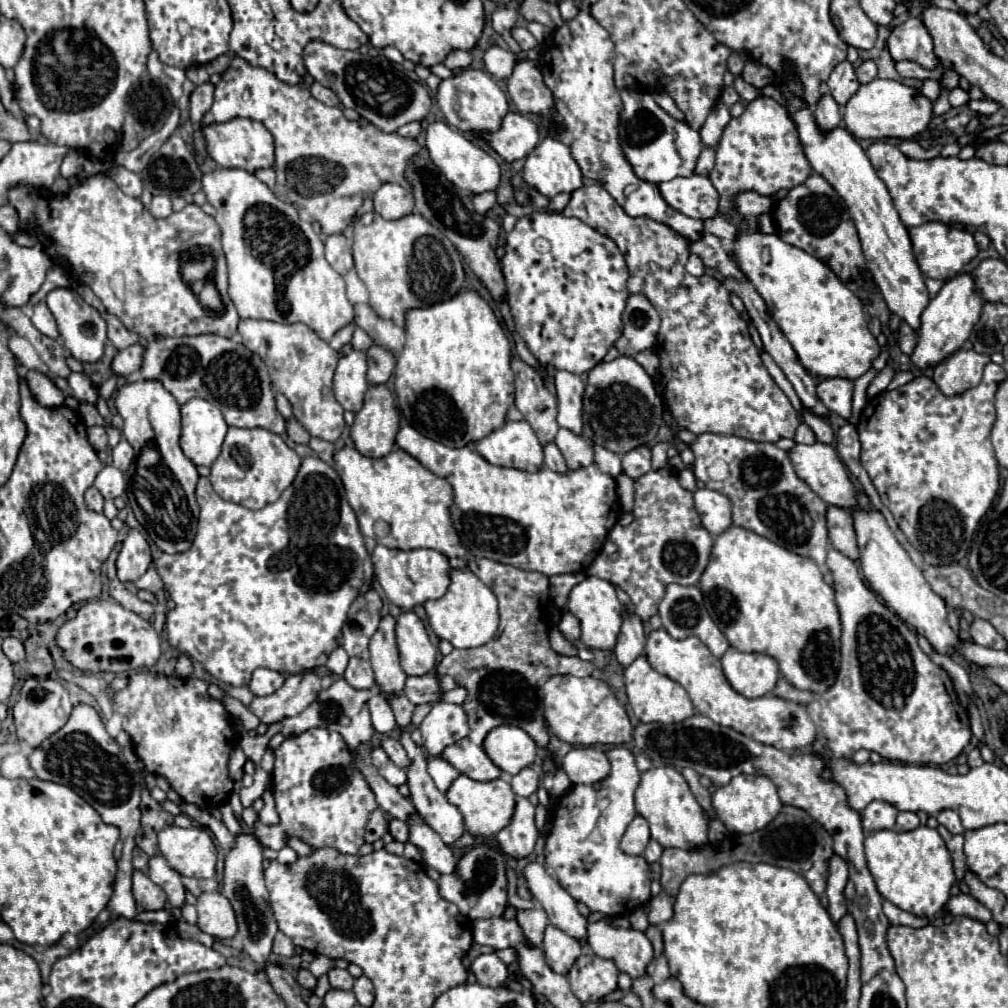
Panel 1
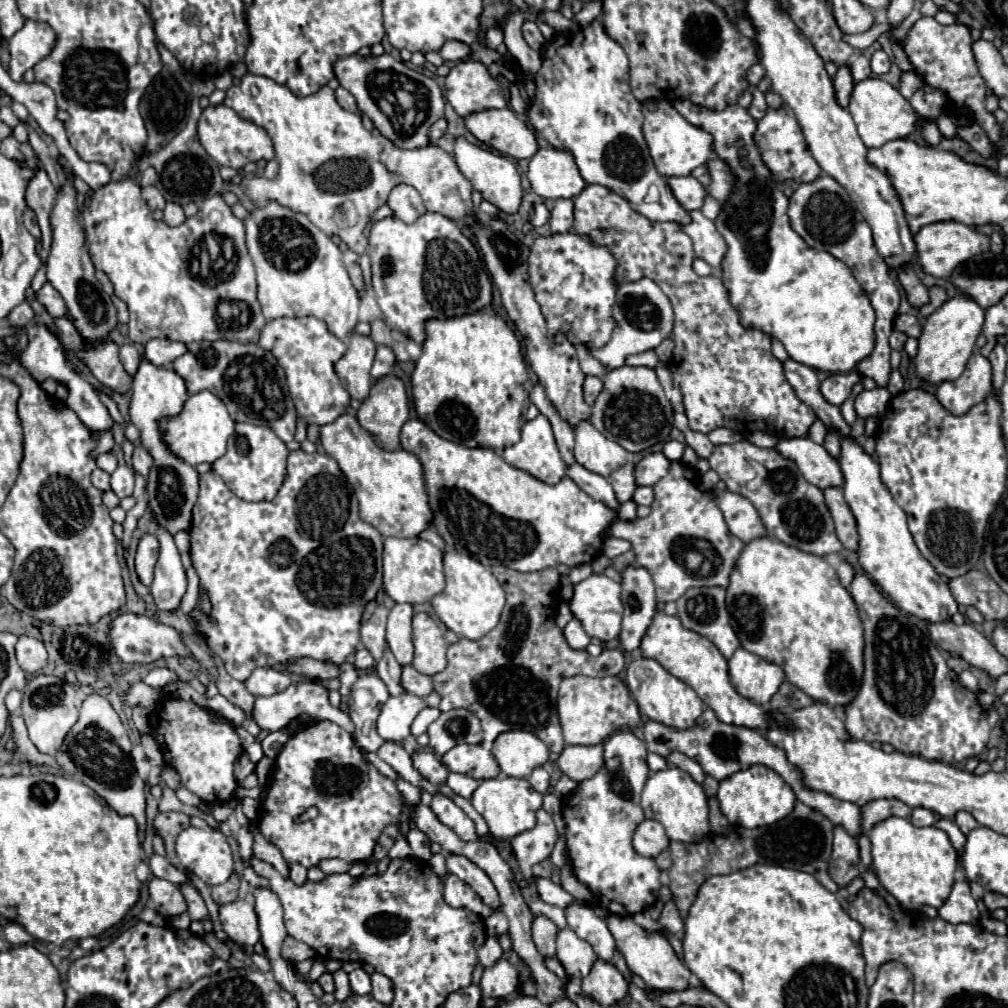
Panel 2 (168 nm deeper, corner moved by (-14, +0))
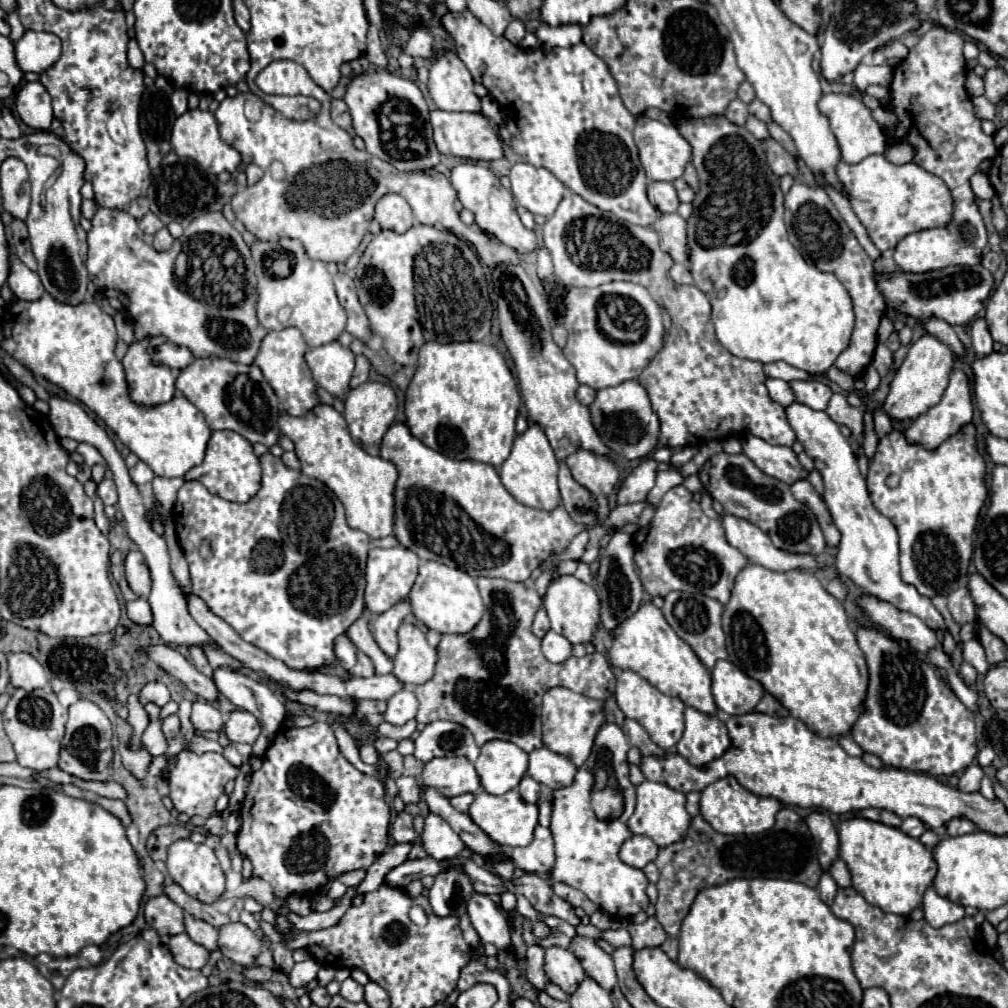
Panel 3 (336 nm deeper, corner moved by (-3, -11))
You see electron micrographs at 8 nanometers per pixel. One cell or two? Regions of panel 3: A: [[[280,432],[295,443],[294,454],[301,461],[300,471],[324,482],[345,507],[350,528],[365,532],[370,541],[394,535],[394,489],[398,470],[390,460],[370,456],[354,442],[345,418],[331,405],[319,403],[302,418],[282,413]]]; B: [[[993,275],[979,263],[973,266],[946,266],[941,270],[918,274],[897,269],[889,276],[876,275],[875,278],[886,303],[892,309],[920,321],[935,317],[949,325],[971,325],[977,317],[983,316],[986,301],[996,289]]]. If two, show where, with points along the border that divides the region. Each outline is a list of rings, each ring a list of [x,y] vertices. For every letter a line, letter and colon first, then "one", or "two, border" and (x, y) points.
A: one
B: one

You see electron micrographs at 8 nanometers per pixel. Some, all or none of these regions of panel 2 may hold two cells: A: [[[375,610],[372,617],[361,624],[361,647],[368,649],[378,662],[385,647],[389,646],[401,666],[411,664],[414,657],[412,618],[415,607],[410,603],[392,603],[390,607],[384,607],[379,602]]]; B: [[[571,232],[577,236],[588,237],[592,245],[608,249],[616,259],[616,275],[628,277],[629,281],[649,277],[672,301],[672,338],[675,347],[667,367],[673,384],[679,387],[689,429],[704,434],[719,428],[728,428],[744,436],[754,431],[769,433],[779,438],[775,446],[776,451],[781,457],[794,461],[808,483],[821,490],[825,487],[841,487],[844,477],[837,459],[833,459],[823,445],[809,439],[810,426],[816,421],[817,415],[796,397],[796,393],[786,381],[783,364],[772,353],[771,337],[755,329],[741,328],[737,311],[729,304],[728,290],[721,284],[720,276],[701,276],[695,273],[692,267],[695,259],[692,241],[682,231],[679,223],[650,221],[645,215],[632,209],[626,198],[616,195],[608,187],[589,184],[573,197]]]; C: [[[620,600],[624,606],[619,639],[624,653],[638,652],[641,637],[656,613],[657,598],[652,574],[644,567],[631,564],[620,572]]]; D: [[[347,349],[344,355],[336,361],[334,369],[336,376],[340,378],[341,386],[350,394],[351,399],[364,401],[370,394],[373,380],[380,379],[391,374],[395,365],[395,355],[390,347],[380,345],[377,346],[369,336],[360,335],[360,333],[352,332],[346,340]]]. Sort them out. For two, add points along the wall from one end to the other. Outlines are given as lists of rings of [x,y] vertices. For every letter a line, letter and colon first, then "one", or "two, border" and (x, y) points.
A: two, border (389, 607), (384, 633), (387, 645)
B: two, border (807, 435), (793, 436), (779, 438)
C: one
D: two, border (377, 346), (369, 371), (369, 375), (373, 379)

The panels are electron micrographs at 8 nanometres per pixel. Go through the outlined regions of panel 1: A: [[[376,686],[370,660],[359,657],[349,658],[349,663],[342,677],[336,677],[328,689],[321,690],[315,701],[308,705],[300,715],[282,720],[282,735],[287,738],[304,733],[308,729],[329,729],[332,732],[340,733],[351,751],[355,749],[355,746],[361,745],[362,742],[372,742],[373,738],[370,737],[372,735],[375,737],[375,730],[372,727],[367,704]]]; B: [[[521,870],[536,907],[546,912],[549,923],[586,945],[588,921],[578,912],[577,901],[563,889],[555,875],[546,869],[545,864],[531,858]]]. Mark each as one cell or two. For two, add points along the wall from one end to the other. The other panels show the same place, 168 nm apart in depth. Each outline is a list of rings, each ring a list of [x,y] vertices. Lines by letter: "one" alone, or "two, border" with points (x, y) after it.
A: two, border (342, 676), (355, 688), (373, 690)
B: one

